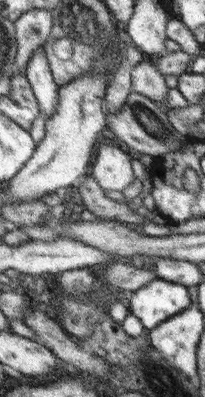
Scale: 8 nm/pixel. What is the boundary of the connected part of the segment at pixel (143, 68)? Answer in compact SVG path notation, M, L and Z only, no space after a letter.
M145 58L133 68L131 85L136 93L145 95L156 103L165 102L169 90L164 82L164 75L157 70L149 58Z

